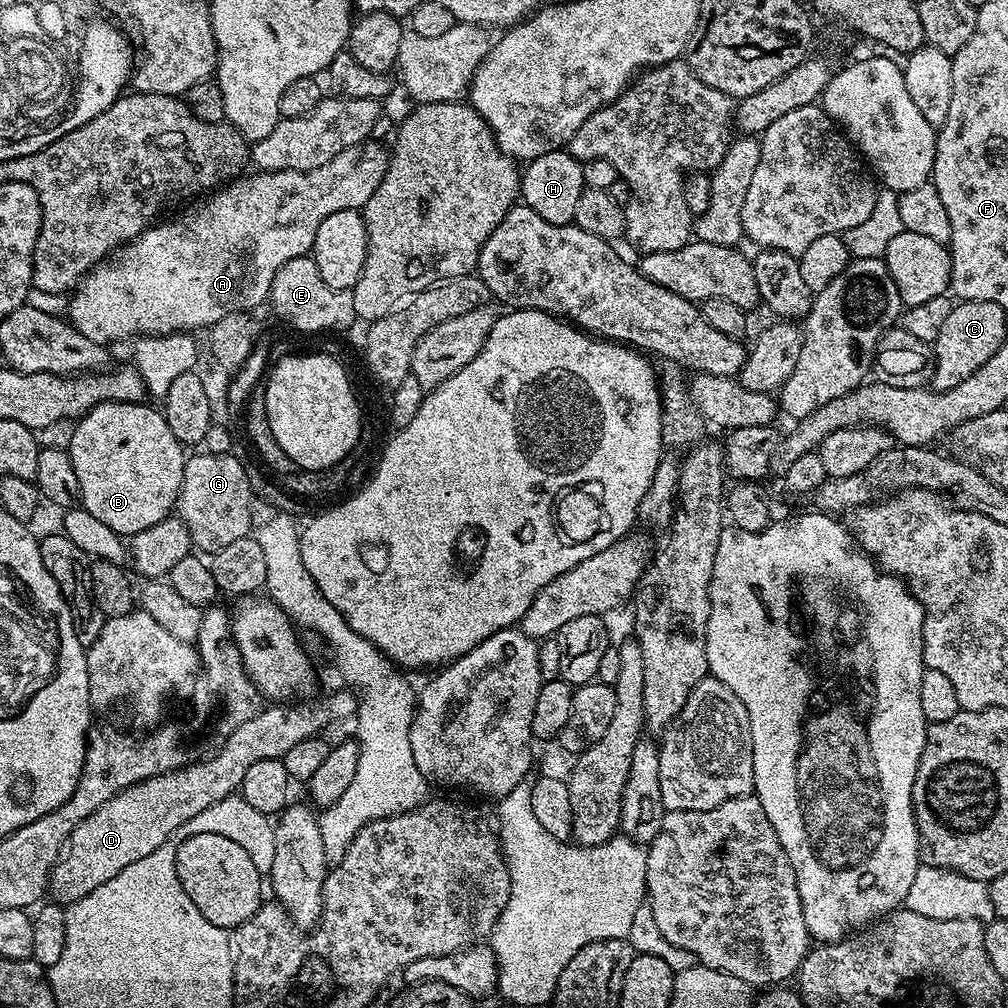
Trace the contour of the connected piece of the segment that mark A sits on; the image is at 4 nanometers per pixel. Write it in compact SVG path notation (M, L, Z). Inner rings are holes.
M380 142L355 144L346 150L342 150L342 154L330 158L330 162L326 162L326 166L315 168L309 172L299 172L298 170L282 170L281 172L257 171L255 173L256 176L244 174L239 178L233 179L231 182L225 183L223 186L215 189L211 194L200 198L205 198L205 200L197 199L195 203L188 206L193 206L193 208L186 209L184 216L178 217L177 220L168 220L165 224L157 223L155 226L147 228L141 236L137 236L134 240L127 241L125 248L115 258L97 264L96 267L84 277L82 283L75 289L74 295L69 299L66 313L67 319L79 332L86 334L86 338L90 338L92 342L112 346L115 340L126 340L126 342L128 342L133 338L142 336L191 333L194 330L192 328L207 330L211 328L213 324L217 324L222 318L226 318L231 312L239 312L244 309L256 310L256 307L258 307L263 300L265 303L265 301L269 299L272 291L272 283L274 282L274 274L278 274L278 270L282 270L282 266L286 266L286 262L290 262L290 258L307 256L311 253L312 247L314 246L314 238L318 234L318 226L322 226L322 218L326 218L330 214L338 214L338 210L346 210L347 208L360 210L363 209L366 202L370 202L374 190L378 190L378 186L382 182L382 178L388 169L390 152L387 147L384 147L385 145Z

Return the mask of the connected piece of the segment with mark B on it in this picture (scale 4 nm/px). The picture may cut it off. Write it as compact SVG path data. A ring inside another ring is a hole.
M111 400L108 404L99 404L98 406L94 406L85 416L81 416L76 420L74 438L70 438L70 446L66 451L70 458L70 462L74 462L74 474L78 474L80 504L90 514L94 514L94 518L98 518L103 525L114 530L117 535L123 538L131 538L138 535L138 533L142 530L146 530L150 526L154 526L158 522L162 522L167 518L167 516L173 515L174 509L177 507L180 499L180 487L182 486L182 478L184 477L186 448L185 445L180 443L178 438L174 438L174 434L166 422L163 411L156 409L155 412L155 410L148 405L148 402L127 404L126 402L114 402Z

